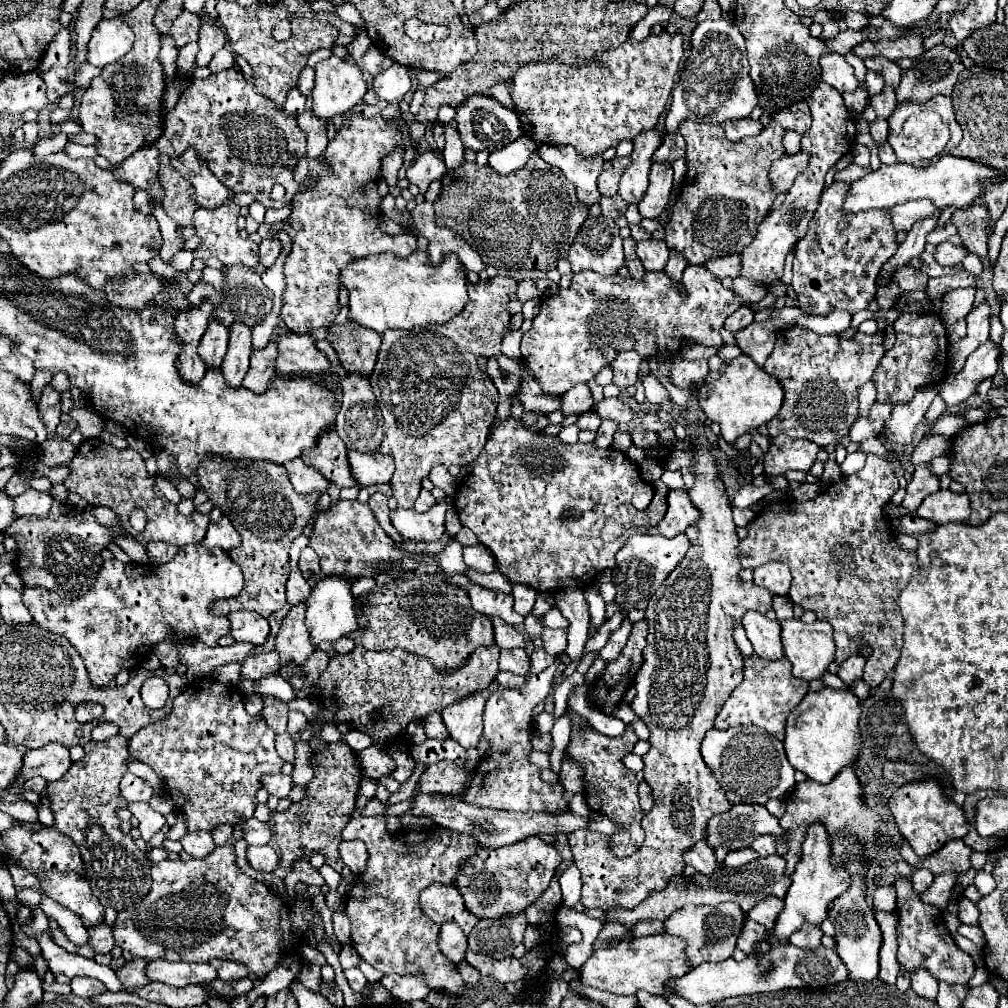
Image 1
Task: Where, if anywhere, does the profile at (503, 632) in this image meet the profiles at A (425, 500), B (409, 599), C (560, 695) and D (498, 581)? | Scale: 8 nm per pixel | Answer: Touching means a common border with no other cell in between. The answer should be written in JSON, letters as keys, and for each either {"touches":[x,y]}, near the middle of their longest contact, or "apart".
{"A":"apart","B":{"touches":[493,630]},"C":"apart","D":"apart"}

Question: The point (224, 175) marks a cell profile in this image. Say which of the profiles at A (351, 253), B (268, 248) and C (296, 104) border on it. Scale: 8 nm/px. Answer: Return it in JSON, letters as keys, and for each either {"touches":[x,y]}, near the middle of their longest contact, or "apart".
{"A":{"touches":[294,179]},"B":"apart","C":{"touches":[287,113]}}

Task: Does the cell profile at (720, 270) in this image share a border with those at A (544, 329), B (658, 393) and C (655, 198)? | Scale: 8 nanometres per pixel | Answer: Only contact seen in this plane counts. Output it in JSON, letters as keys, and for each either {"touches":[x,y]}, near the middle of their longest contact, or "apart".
{"A":{"touches":[712,272]},"B":"apart","C":"apart"}

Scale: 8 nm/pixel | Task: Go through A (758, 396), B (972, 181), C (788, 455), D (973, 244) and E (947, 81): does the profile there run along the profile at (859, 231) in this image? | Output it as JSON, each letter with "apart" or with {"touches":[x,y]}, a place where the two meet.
{"A":"apart","B":{"touches":[857,212]},"C":"apart","D":"apart","E":"apart"}

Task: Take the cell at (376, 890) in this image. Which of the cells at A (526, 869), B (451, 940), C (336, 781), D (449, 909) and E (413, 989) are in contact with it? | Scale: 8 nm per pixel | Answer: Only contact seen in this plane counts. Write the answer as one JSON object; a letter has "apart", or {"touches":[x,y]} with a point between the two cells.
{"A":{"touches":[462,863]},"B":{"touches":[440,949]},"C":{"touches":[343,828]},"D":{"touches":[420,905]},"E":{"touches":[410,973]}}

